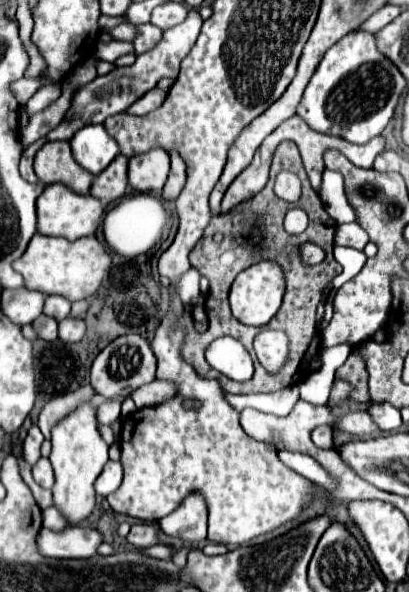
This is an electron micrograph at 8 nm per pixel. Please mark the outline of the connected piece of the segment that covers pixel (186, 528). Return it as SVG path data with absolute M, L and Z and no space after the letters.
M191 493L177 511L163 517L161 529L169 537L179 537L187 543L199 543L207 537L207 509L199 493Z

